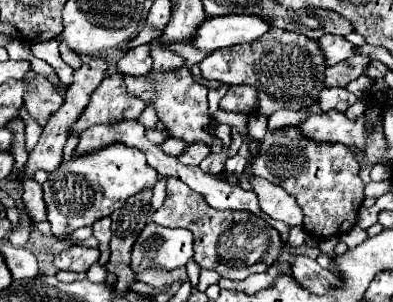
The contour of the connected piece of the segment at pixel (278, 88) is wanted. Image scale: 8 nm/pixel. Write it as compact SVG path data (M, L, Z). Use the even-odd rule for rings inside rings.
M269 29L259 41L233 45L231 49L219 49L219 53L209 53L199 63L199 71L205 81L255 87L259 93L259 113L265 117L279 109L299 111L311 107L317 103L317 95L325 87L325 61L321 57L319 45L307 37L301 37L299 33L289 33L283 29Z

